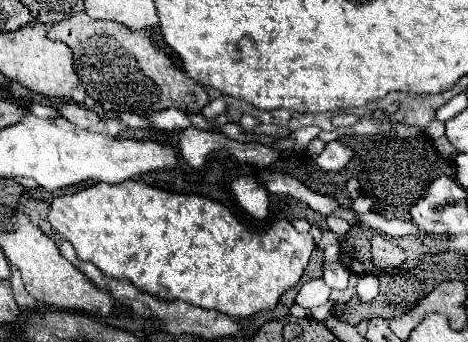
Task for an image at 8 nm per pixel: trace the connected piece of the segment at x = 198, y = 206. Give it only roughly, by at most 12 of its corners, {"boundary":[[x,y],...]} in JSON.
{"boundary":[[143,180],[51,202],[81,260],[233,318],[315,248]]}

